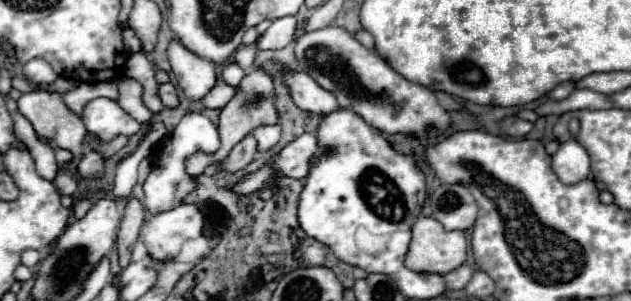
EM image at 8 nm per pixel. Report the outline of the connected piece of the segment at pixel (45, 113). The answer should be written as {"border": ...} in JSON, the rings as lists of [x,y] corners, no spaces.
{"border":[[[39,88],[39,90],[35,90],[35,92],[23,94],[23,96],[17,100],[17,106],[19,106],[19,112],[33,124],[35,132],[37,132],[41,138],[49,138],[49,140],[53,140],[59,148],[65,148],[65,150],[73,152],[74,157],[71,163],[69,163],[68,169],[71,174],[77,177],[77,165],[81,160],[81,156],[83,156],[83,150],[85,150],[85,148],[83,148],[83,140],[85,140],[87,130],[85,130],[83,122],[79,120],[79,116],[73,114],[73,112],[63,104],[61,94]]]}

